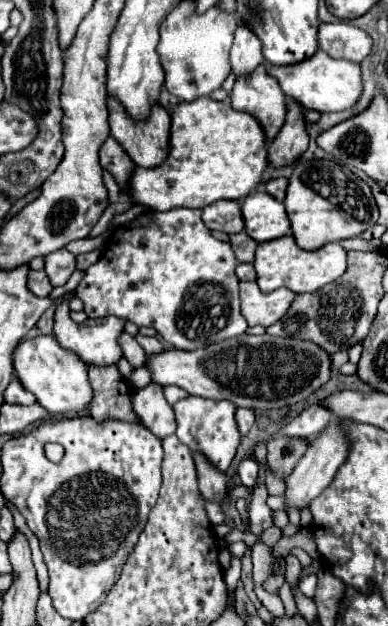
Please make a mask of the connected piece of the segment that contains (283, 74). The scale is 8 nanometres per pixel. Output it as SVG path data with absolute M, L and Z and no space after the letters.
M317 50L307 62L299 62L299 66L271 66L267 64L267 72L279 80L287 98L297 100L307 110L317 112L333 112L351 108L361 96L361 68L349 60L335 60L327 52Z

